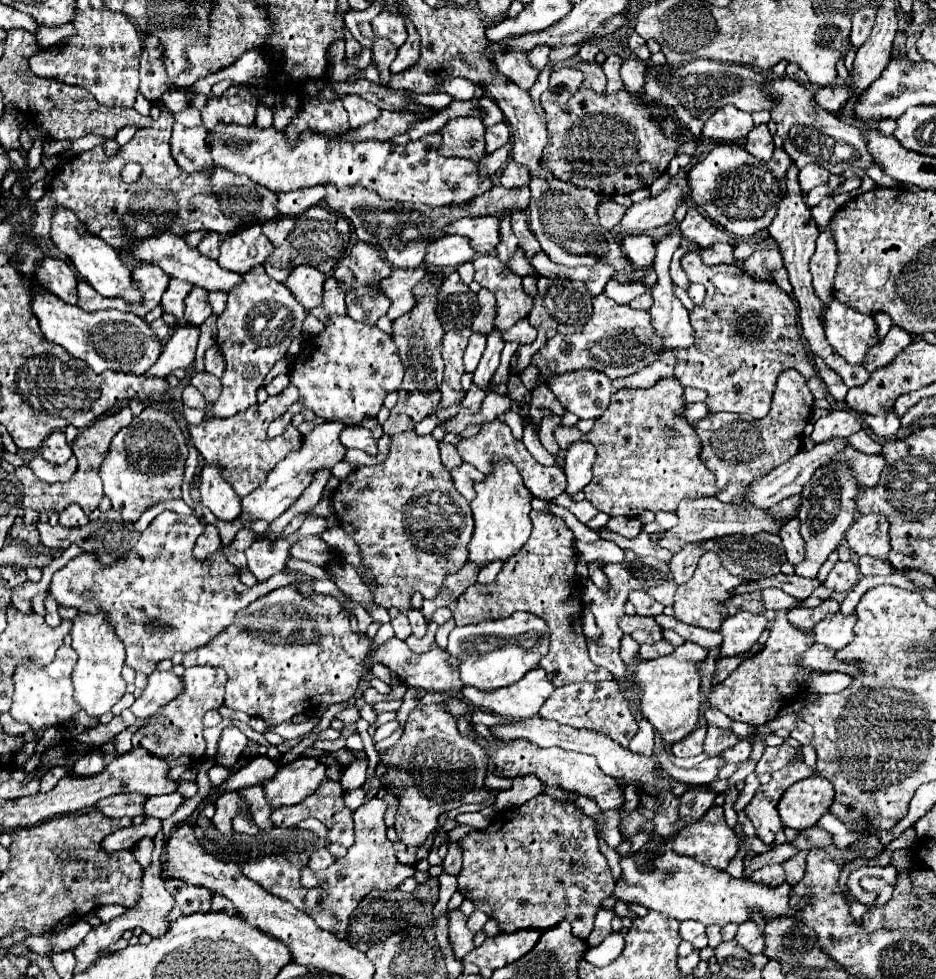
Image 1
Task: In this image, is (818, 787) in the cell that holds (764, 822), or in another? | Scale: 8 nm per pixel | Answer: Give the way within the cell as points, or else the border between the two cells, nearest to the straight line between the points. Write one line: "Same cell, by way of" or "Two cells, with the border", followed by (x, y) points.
Two cells, with the border (784, 827), (777, 808), (781, 798), (793, 784), (805, 778), (810, 778), (816, 773)

